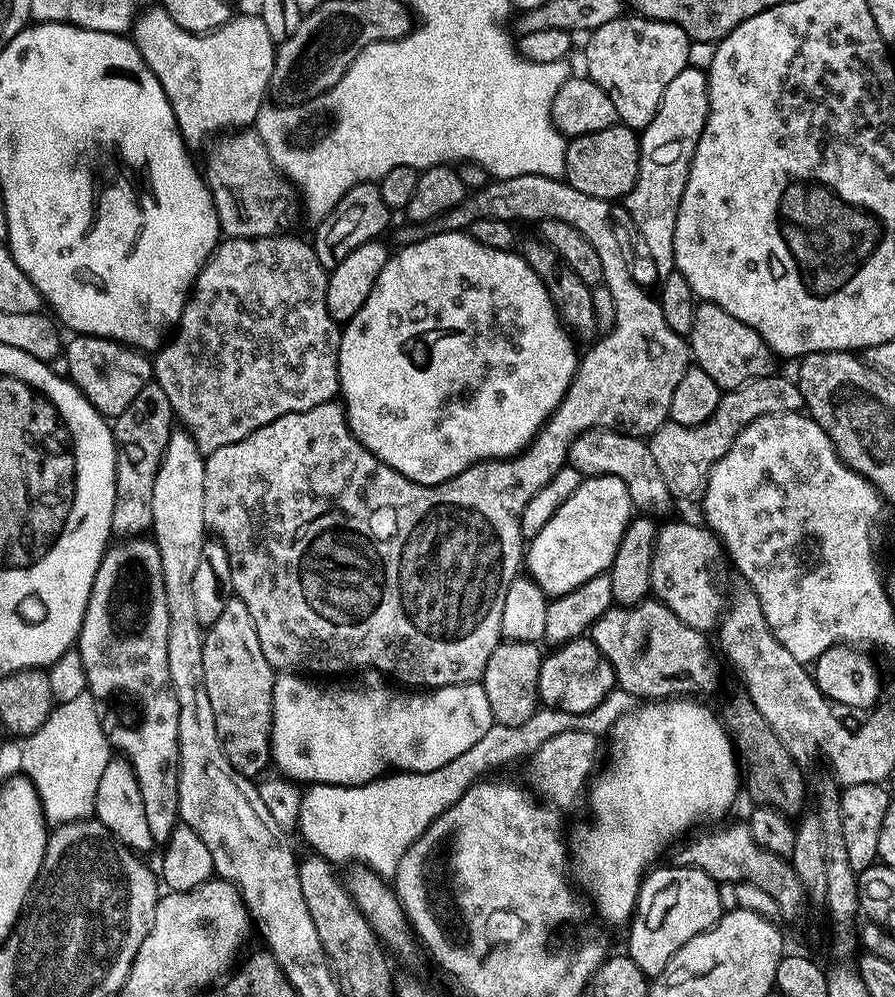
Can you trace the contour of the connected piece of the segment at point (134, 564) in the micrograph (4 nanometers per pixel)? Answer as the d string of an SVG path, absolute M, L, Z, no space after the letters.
M124 538L105 552L94 578L78 637L78 651L88 679L87 691L100 709L100 721L108 743L132 764L146 805L148 835L157 845L168 843L180 820L178 806L178 698L166 666L166 634L170 634L170 614L166 610L166 586L162 582L162 558L151 538Z

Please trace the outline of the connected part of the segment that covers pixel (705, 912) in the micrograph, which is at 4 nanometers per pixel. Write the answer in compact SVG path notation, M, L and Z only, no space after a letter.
M656 866L645 875L636 900L636 910L630 921L626 954L643 970L644 975L655 978L666 970L670 958L698 934L717 924L722 915L717 881L695 866Z

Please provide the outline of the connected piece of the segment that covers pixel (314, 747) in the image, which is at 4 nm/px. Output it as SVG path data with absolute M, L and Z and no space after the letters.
M295 672L277 675L272 691L272 760L287 779L305 780L308 786L369 784L393 770L438 770L438 766L454 762L458 754L466 754L494 723L483 683L412 691L393 686L387 679L376 679L380 680L372 680L369 684L319 684L316 681L319 679Z

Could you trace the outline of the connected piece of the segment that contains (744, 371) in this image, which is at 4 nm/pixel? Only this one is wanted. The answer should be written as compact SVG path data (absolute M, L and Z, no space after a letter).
M697 303L694 326L686 339L695 367L706 370L706 374L710 374L722 390L737 388L754 378L773 375L774 353L771 346L753 328L746 326L746 322L738 322L734 314L726 314L722 306Z

